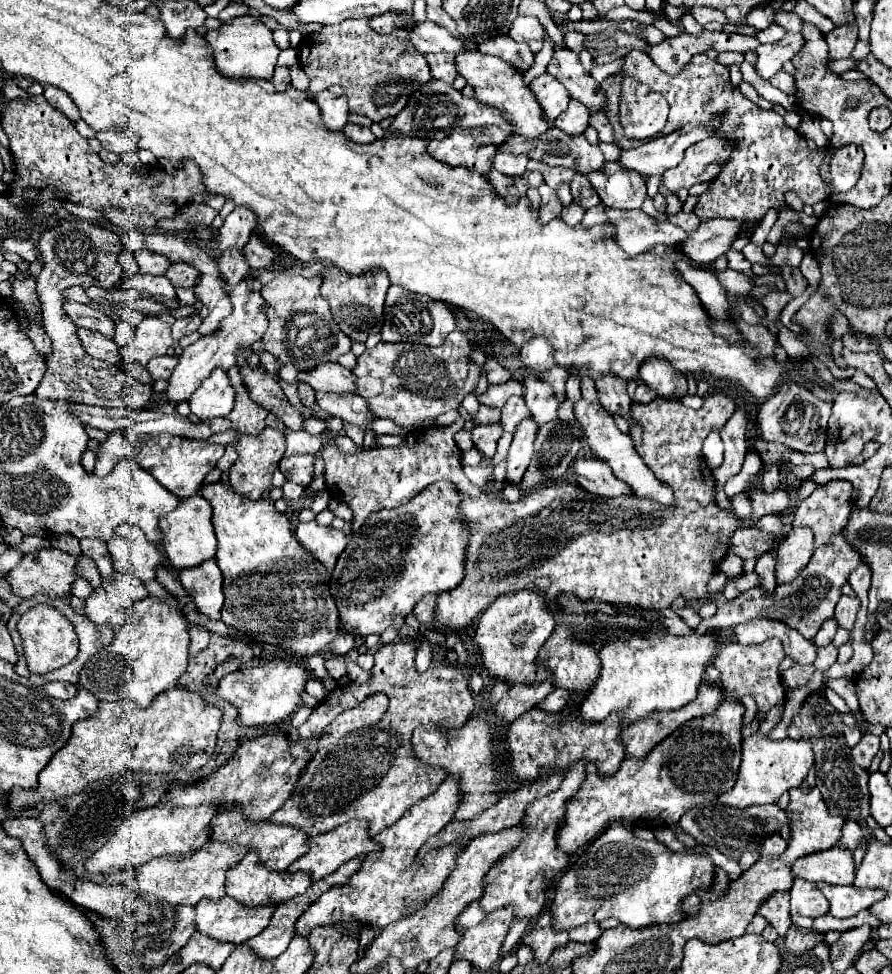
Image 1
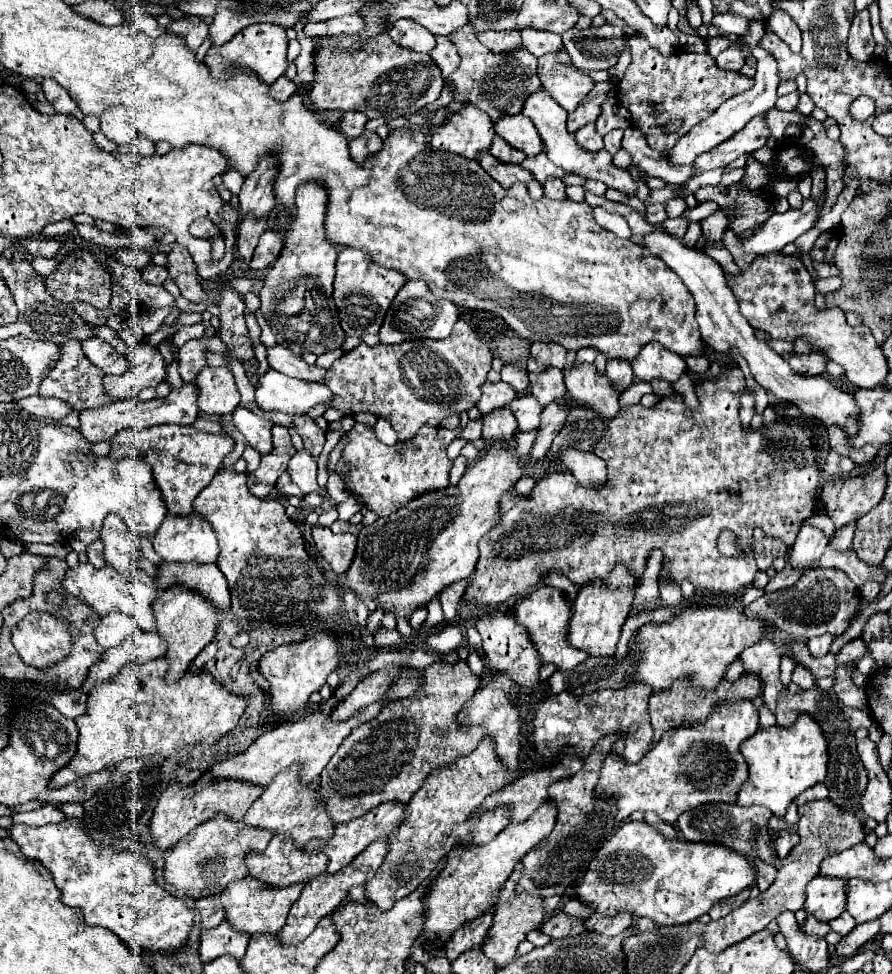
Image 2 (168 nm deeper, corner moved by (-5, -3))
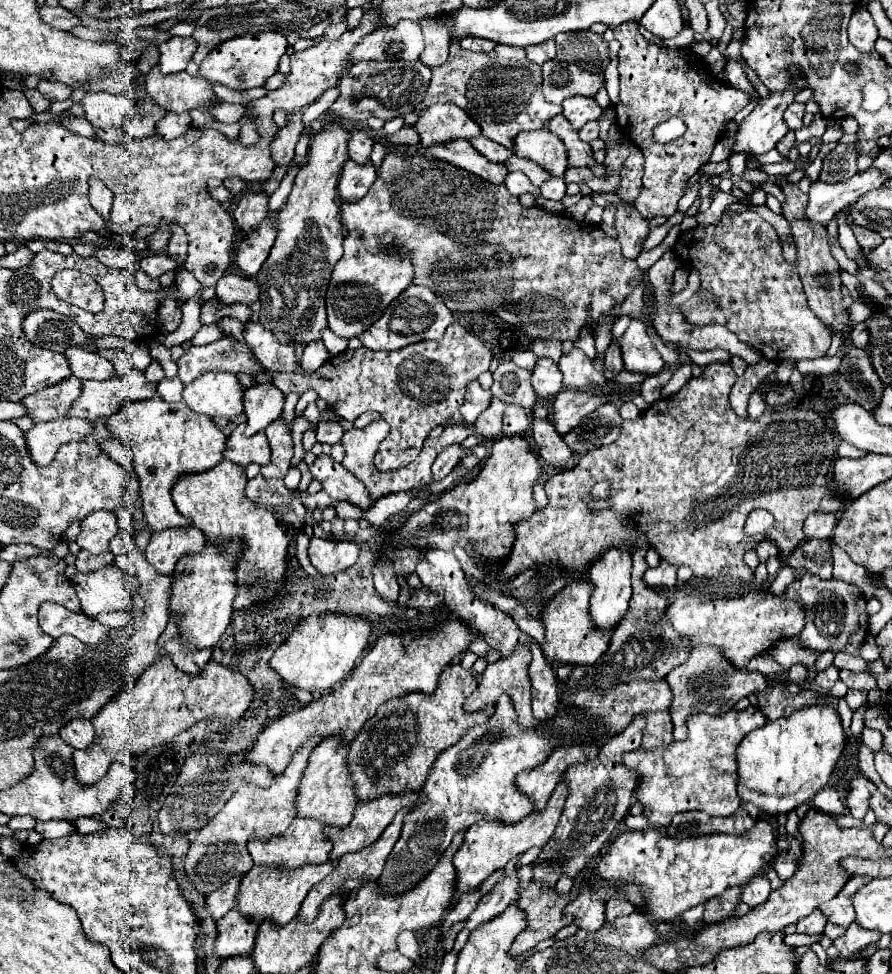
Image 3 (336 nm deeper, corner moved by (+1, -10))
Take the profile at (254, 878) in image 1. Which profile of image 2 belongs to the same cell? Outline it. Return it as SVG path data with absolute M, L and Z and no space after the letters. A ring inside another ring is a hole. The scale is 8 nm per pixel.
M274 836L262 854L246 856L252 878L264 882L268 888L286 888L290 884L308 884L326 870L326 856L294 852L290 840Z

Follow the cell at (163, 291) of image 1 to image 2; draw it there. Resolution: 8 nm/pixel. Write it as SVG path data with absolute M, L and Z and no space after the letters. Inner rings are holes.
M152 264L150 268L144 268L144 270L142 270L142 276L144 276L144 280L146 280L148 284L164 286L164 282L166 282L166 278L168 278L168 272L166 272L164 266Z

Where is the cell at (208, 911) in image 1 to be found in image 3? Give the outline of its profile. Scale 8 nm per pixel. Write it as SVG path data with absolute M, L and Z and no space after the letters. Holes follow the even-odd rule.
M328 861L328 863L320 863L320 865L304 865L304 867L292 869L292 871L278 871L278 867L268 867L268 865L260 867L260 865L256 865L244 875L244 879L240 883L240 895L238 895L236 909L242 911L244 915L256 919L256 921L270 919L272 923L286 925L298 915L306 893L318 881L322 881L326 875L330 875L336 865L338 865L338 861L336 863Z

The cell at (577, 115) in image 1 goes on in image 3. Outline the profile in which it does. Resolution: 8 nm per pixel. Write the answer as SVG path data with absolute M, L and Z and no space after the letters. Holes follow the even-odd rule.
M576 95L576 97L572 97L572 99L566 99L566 101L562 103L562 107L564 107L564 113L562 113L562 115L564 115L576 129L584 127L584 123L594 121L594 119L598 119L598 117L602 115L602 109L600 109L600 105L596 103L594 97Z

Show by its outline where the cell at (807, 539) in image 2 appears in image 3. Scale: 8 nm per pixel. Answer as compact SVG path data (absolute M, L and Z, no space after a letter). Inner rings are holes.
M824 511L810 513L804 521L804 533L808 535L808 539L830 539L836 521L838 519L834 513L824 513Z

